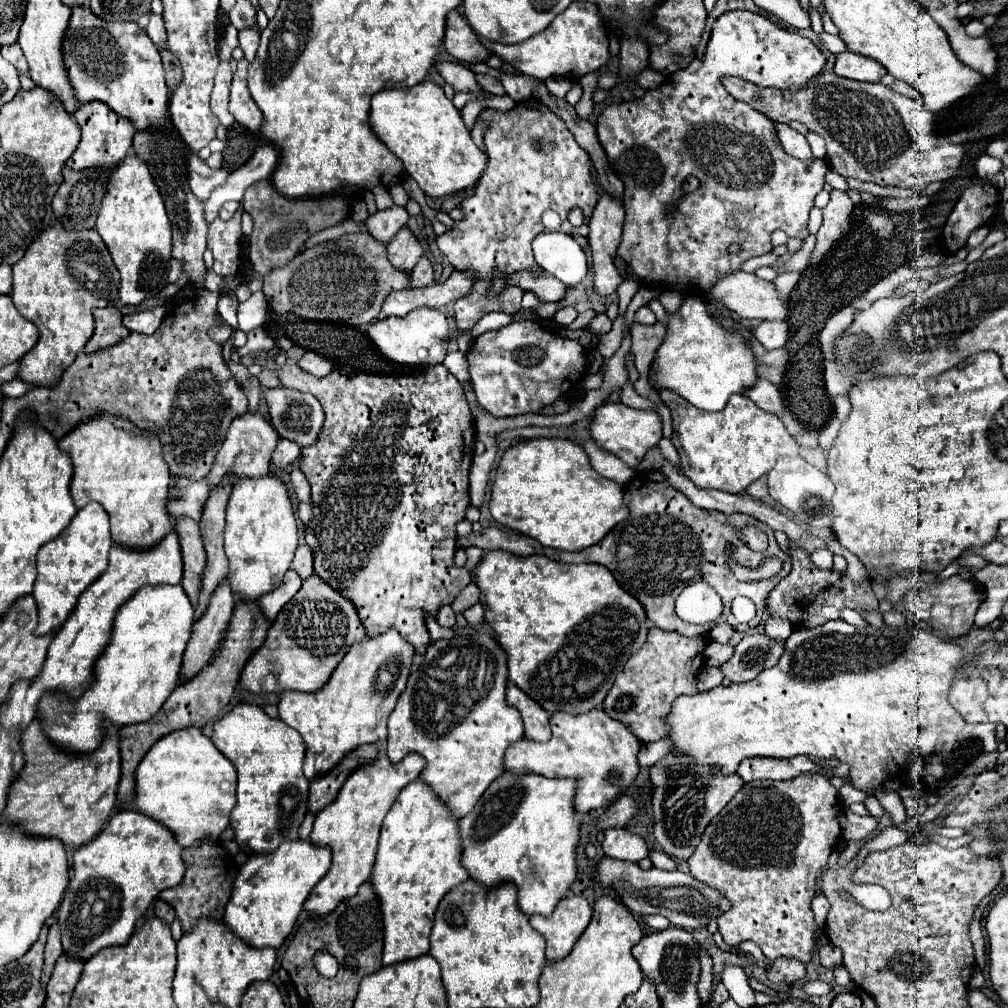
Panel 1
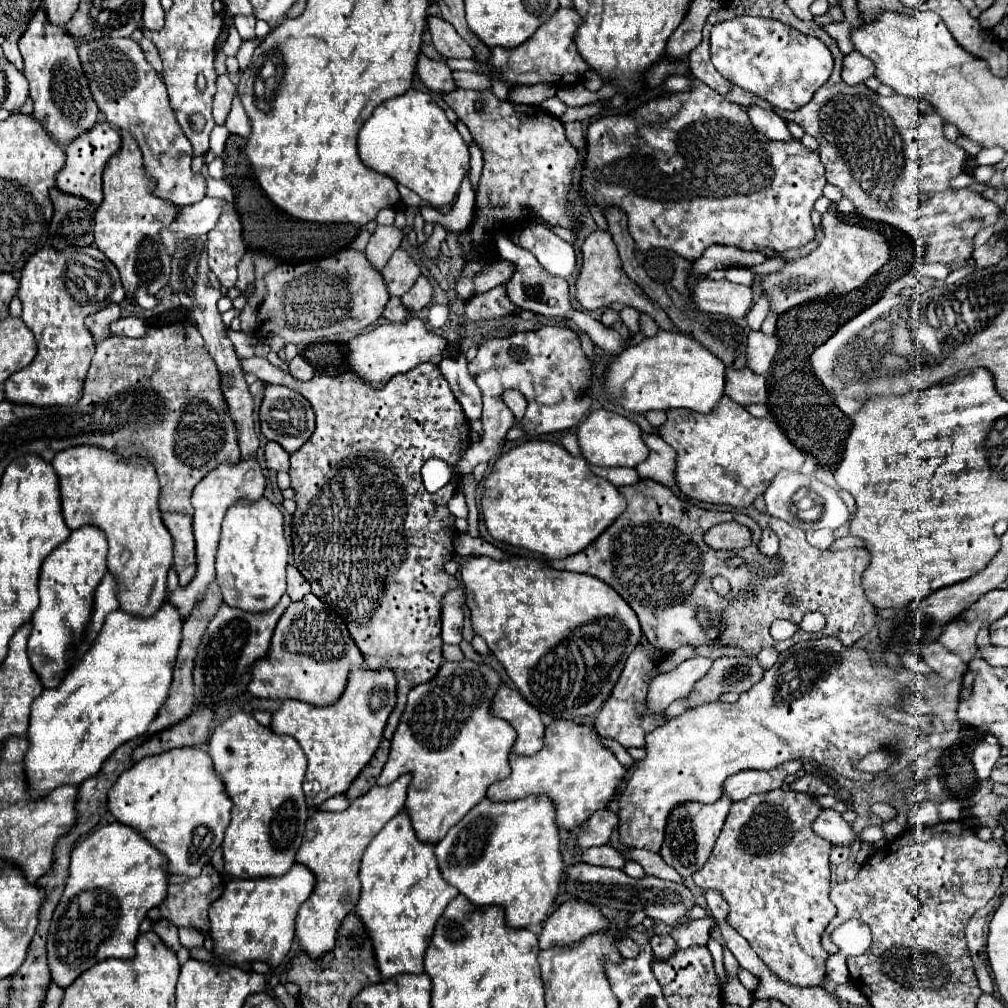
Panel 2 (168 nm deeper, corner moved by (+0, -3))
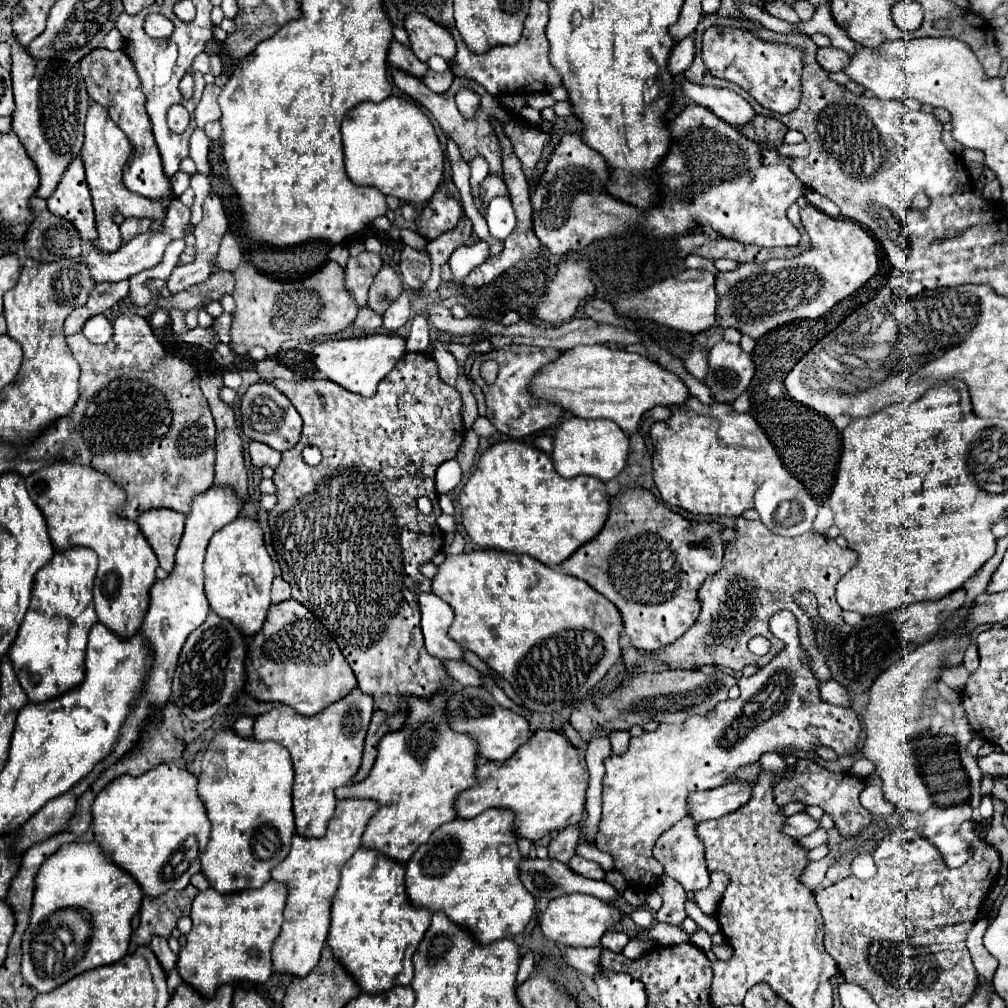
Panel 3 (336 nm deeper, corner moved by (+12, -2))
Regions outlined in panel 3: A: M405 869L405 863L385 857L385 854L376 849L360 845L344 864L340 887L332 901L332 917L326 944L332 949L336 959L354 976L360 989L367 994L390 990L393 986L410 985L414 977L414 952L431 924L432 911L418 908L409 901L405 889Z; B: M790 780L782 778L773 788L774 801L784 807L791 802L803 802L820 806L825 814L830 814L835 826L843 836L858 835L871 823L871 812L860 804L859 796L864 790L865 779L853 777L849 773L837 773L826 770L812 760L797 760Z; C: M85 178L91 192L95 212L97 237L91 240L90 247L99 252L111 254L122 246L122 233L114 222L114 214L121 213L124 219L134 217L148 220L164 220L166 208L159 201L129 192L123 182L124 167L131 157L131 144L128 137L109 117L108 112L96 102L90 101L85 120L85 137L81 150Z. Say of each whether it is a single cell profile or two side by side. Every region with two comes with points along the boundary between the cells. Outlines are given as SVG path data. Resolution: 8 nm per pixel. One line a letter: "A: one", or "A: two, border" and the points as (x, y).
A: one
B: one
C: one

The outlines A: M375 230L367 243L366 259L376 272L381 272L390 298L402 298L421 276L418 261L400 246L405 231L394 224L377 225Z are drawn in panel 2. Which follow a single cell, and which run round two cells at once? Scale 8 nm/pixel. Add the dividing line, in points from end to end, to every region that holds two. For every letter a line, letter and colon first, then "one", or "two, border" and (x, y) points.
A: two, border (400, 247), (389, 257), (381, 271)

